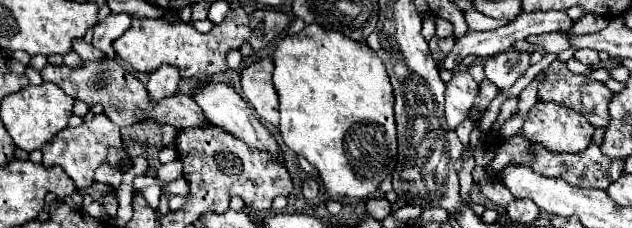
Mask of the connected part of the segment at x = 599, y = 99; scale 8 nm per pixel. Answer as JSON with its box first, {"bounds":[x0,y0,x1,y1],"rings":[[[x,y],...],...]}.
{"bounds":[539,61,613,127],"rings":[[[553,61],[545,69],[545,79],[543,79],[541,87],[539,87],[539,99],[541,101],[557,101],[557,103],[563,103],[563,105],[571,107],[573,111],[579,111],[579,113],[591,117],[593,127],[607,127],[607,123],[609,123],[607,105],[611,101],[611,95],[613,95],[613,91],[609,91],[603,83],[591,81],[585,75],[571,73],[563,61]]]}

